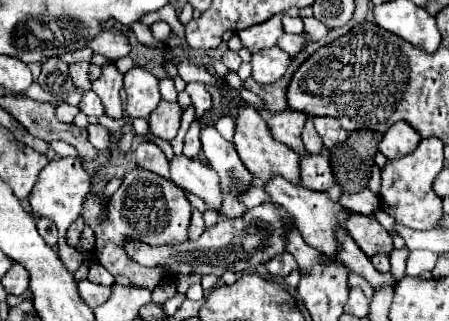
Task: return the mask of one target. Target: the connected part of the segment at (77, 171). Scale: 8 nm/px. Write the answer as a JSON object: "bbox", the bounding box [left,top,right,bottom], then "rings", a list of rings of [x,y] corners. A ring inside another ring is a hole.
{"bbox":[28,158,92,273],"rings":[[[60,158],[60,160],[48,162],[48,166],[40,172],[40,178],[38,178],[36,186],[32,188],[32,192],[28,196],[30,214],[34,218],[48,218],[48,220],[52,220],[56,224],[59,231],[58,255],[71,273],[74,273],[82,264],[83,255],[67,244],[66,230],[80,216],[84,196],[90,190],[92,190],[92,180],[86,174],[86,170],[82,168],[82,162],[78,158]]]}

